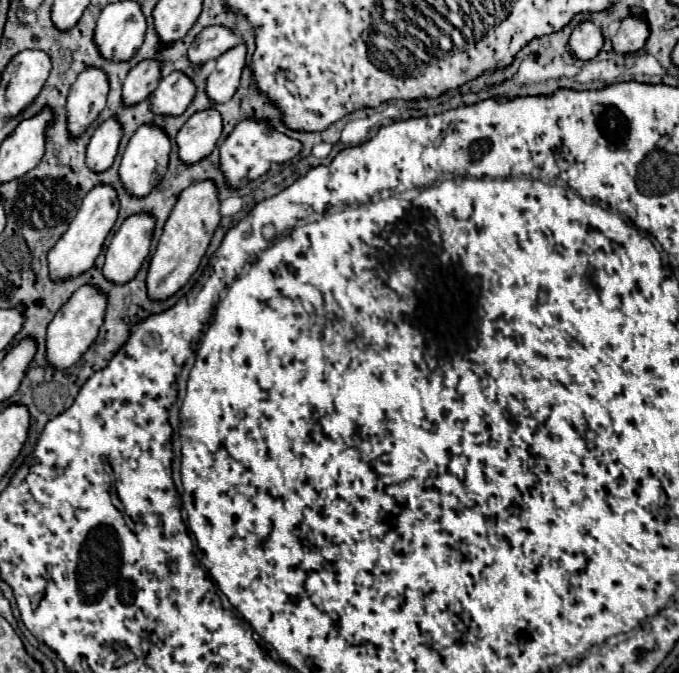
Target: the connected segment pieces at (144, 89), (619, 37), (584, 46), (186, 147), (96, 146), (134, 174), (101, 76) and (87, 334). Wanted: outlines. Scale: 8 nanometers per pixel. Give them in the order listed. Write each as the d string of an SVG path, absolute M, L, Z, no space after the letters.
M141 60L125 78L123 100L125 104L135 104L151 96L161 80L161 62L159 60Z
M631 14L621 20L621 26L613 36L613 48L619 54L633 54L645 46L647 38L649 38L649 24L645 16Z
M583 20L573 28L569 48L575 58L591 60L599 54L599 50L603 48L603 42L605 42L605 38L603 38L601 26L591 20Z
M215 108L195 112L177 134L179 156L185 164L195 164L203 156L209 156L221 138L223 118Z
M113 114L91 136L91 142L87 146L87 166L95 172L107 170L115 160L121 138L123 138L123 124Z
M143 124L131 136L121 160L121 168L119 168L119 176L127 192L133 196L147 196L147 192L151 192L151 188L155 188L155 184L159 184L159 180L167 172L169 154L171 154L171 140L167 132L157 124Z
M85 68L77 82L71 86L67 98L67 114L69 114L69 128L73 136L83 134L91 122L99 116L105 108L109 92L109 78L103 68Z
M83 284L73 292L73 296L59 308L55 318L47 328L47 362L55 368L69 368L75 364L95 342L97 332L103 324L107 310L107 294L95 284Z

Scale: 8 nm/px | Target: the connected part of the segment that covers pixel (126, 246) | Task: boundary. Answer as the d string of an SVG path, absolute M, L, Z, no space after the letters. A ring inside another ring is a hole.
M139 212L129 216L115 232L103 266L103 274L113 282L127 282L135 278L141 264L149 256L151 236L155 228L155 216L151 212Z

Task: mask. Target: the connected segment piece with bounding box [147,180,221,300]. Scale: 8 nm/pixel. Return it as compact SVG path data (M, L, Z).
M199 180L193 182L189 188L185 188L177 204L173 206L163 234L157 244L157 252L151 258L151 266L147 272L147 290L151 292L153 300L163 300L167 296L173 296L197 270L205 250L209 248L209 242L213 238L215 228L219 226L221 212L219 212L219 196L217 196L217 184L213 180Z

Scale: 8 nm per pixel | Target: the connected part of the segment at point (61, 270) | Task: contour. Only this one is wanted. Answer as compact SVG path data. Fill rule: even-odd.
M97 184L93 190L89 190L87 196L83 198L83 204L81 204L77 216L69 224L69 230L59 238L55 248L47 254L51 278L65 280L67 276L77 276L79 272L85 272L87 268L91 268L91 264L95 262L95 258L99 256L99 252L103 248L103 242L105 242L109 230L113 228L113 224L117 220L117 214L119 214L119 200L117 200L117 192L113 186Z

